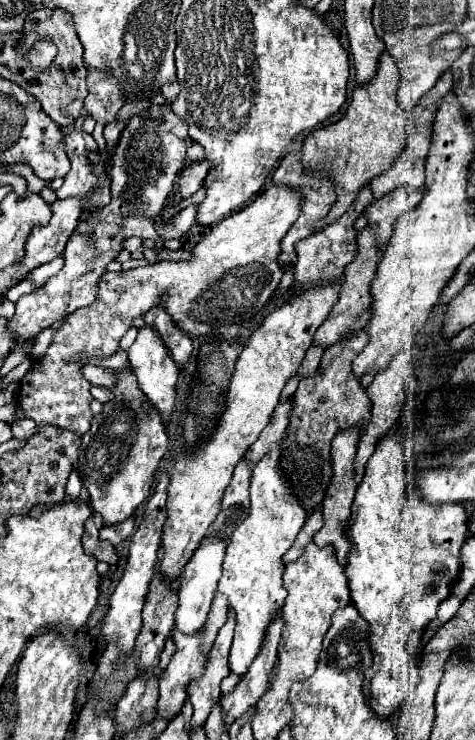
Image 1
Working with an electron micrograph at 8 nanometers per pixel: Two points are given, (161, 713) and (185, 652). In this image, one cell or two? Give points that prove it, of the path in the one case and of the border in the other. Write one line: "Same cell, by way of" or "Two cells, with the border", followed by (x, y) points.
Same cell, by way of (166, 695)

